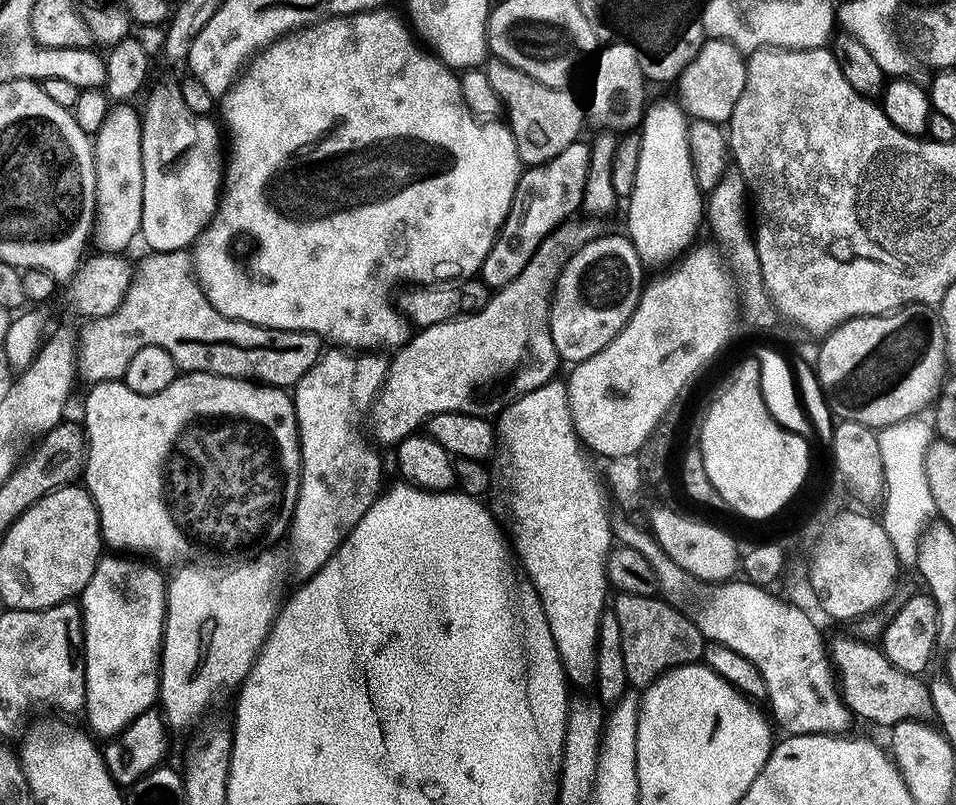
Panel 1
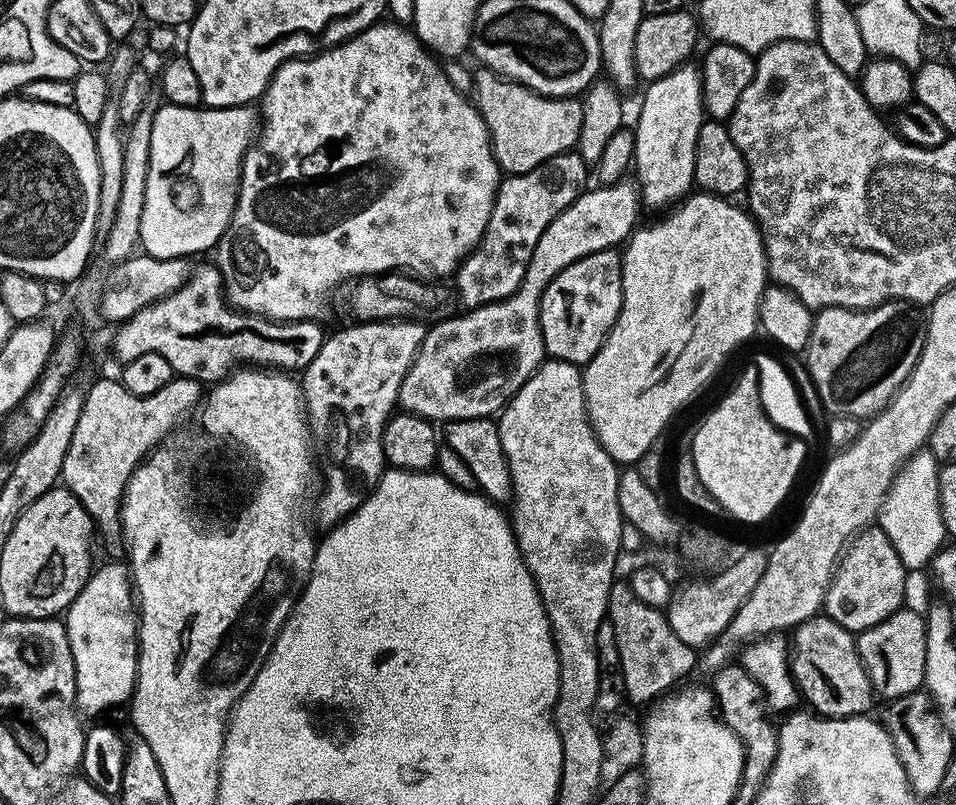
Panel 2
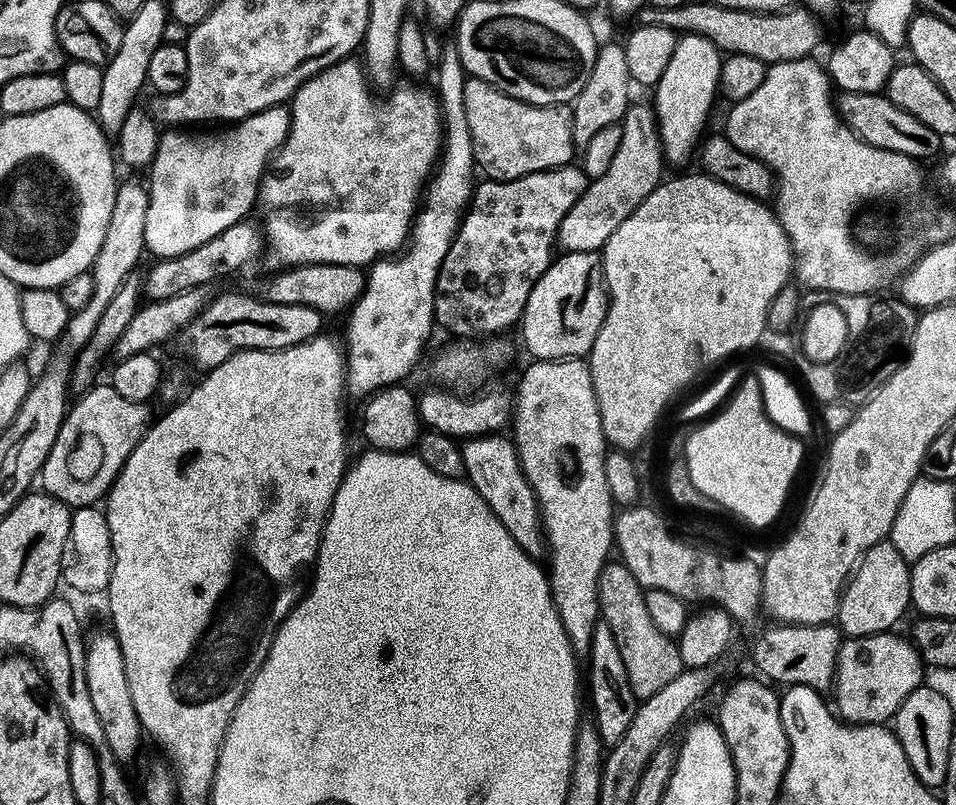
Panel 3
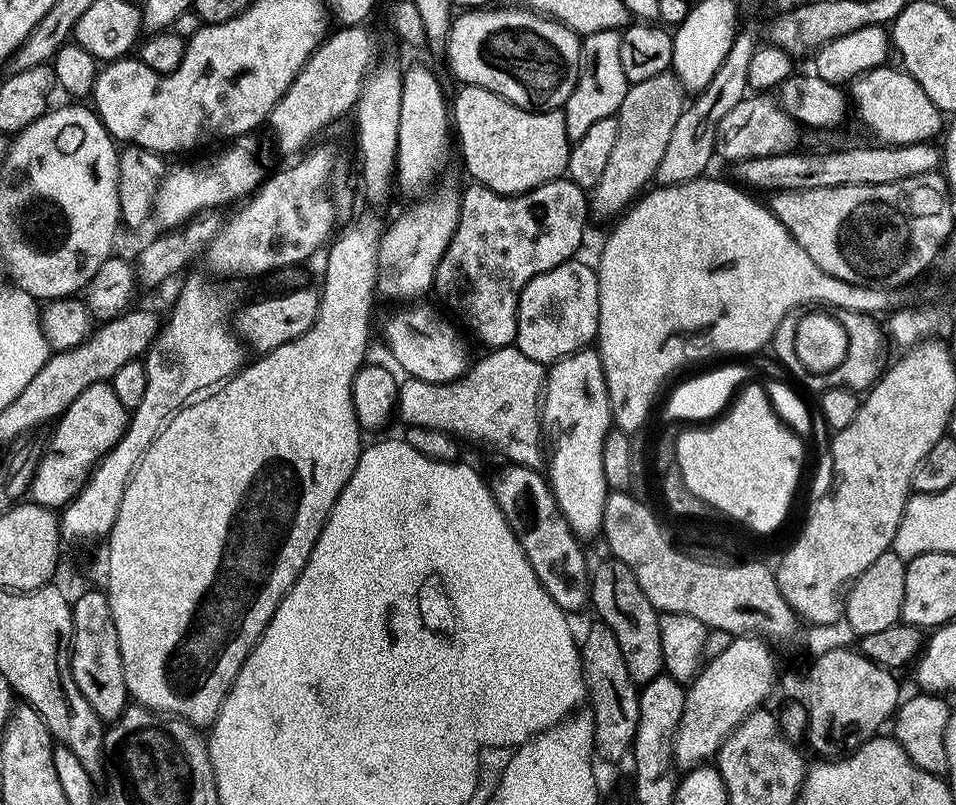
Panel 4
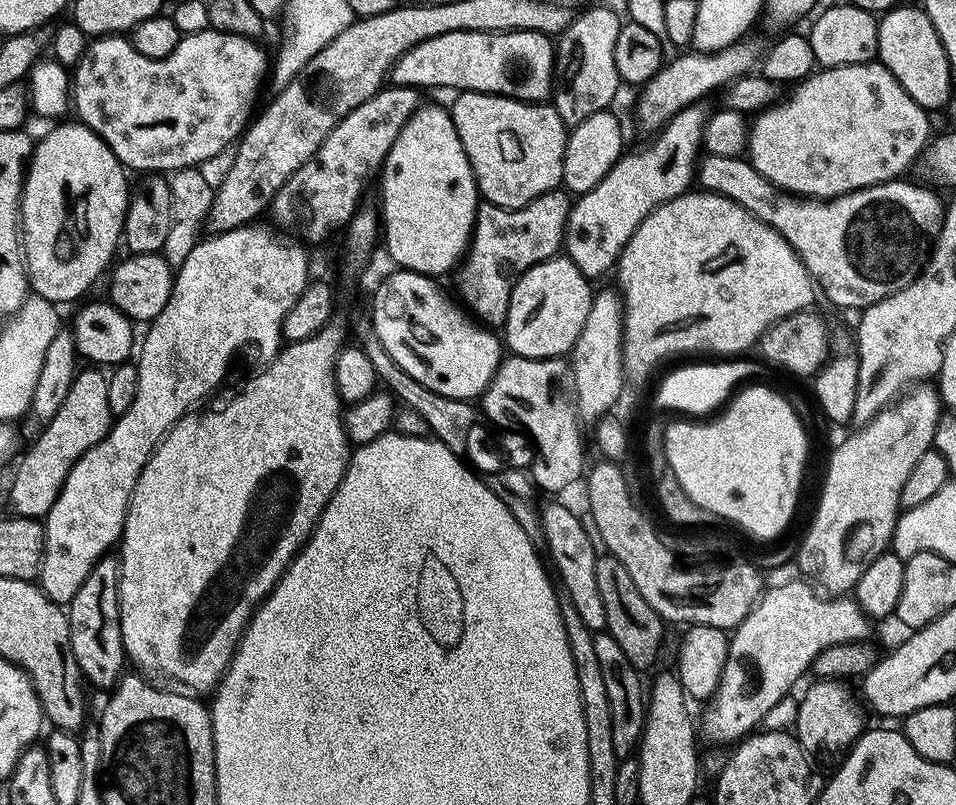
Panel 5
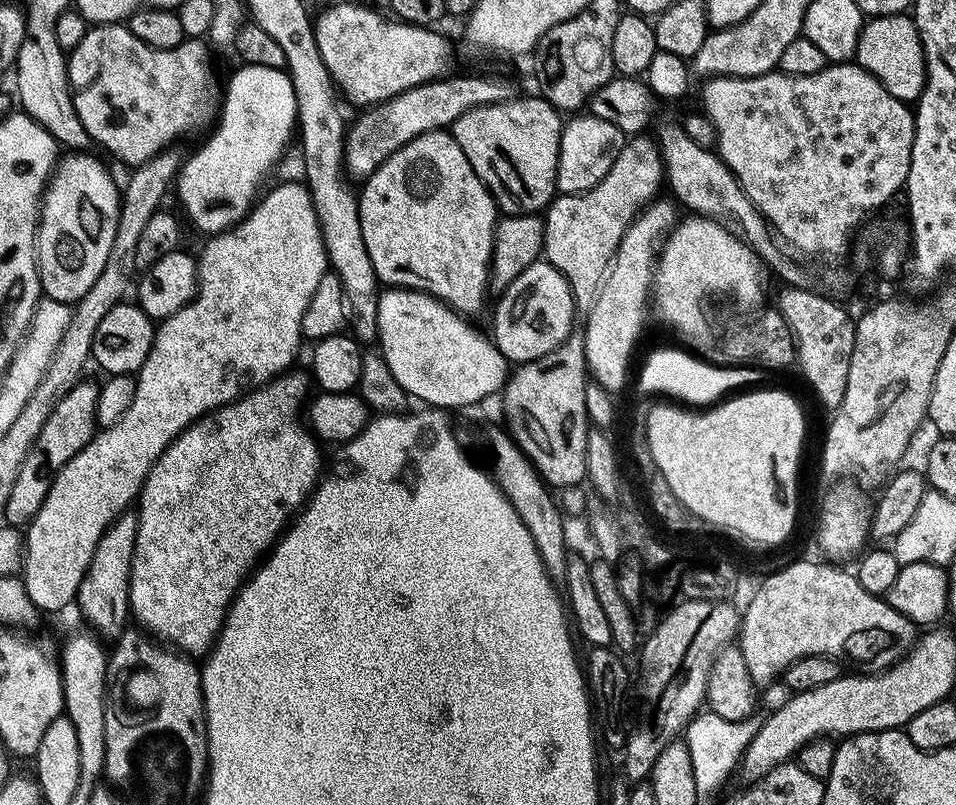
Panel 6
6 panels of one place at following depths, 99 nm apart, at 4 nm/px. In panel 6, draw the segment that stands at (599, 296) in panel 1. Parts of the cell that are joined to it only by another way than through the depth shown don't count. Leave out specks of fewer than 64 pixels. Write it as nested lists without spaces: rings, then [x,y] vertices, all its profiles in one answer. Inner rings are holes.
[[[543,258],[537,260],[526,270],[522,270],[522,274],[518,274],[518,278],[510,282],[508,289],[499,293],[497,300],[500,301],[496,304],[496,317],[492,320],[493,333],[491,332],[491,335],[494,337],[498,351],[505,356],[508,362],[516,366],[550,354],[550,350],[557,348],[573,332],[575,324],[572,323],[578,319],[576,303],[566,278],[558,270],[554,270],[554,266]]]

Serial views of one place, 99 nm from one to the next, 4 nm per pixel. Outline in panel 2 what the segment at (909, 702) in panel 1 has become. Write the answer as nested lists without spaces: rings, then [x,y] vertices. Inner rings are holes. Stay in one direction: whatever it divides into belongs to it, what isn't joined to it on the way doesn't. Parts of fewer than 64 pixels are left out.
[[[817,614],[800,624],[792,636],[789,668],[799,693],[808,700],[808,706],[817,715],[829,719],[867,715],[876,702],[876,695],[861,664],[855,635],[826,614]]]

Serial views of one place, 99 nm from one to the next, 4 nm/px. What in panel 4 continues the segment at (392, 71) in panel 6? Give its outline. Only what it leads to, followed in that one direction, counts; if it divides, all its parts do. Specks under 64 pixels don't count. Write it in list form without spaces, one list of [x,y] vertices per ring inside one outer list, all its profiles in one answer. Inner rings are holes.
[[[489,6],[461,11],[453,19],[452,27],[448,29],[446,57],[449,70],[460,79],[461,85],[482,86],[519,108],[560,110],[570,98],[576,79],[580,77],[580,42],[581,37],[566,26],[548,16],[531,12],[529,8]]]

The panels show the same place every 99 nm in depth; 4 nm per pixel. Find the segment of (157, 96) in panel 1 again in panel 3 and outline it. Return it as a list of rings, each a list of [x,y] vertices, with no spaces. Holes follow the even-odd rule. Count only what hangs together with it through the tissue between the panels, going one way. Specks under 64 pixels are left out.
[[[275,104],[264,111],[255,112],[239,120],[222,132],[212,136],[194,136],[184,130],[169,129],[161,133],[159,148],[152,160],[148,174],[150,206],[146,212],[145,249],[157,259],[178,257],[197,249],[203,242],[216,237],[230,225],[241,223],[255,207],[260,179],[275,151],[284,144],[289,132],[291,109],[284,104]]]

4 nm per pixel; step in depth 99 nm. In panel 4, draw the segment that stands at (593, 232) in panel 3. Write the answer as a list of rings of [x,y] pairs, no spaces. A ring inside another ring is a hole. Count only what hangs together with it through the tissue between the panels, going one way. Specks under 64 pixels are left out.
[[[671,71],[658,74],[654,78],[646,78],[646,82],[628,85],[626,98],[622,98],[620,111],[615,115],[618,122],[618,142],[614,142],[614,150],[606,162],[606,170],[602,170],[602,178],[598,178],[595,188],[590,192],[590,208],[595,215],[597,212],[600,216],[619,217],[653,183],[658,162],[662,162],[662,154],[666,154],[670,133],[674,131],[674,126],[685,107],[685,93]]]

